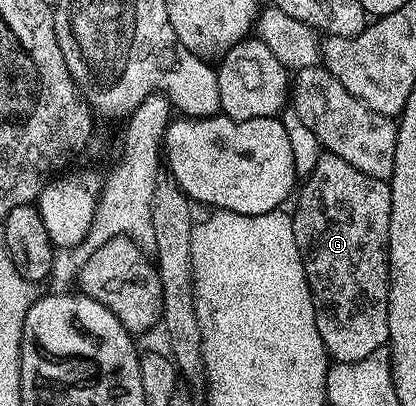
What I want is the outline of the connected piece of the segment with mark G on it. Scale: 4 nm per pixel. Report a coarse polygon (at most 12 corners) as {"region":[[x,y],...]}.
{"region":[[321,152],[291,210],[324,350],[388,343],[391,184]]}

